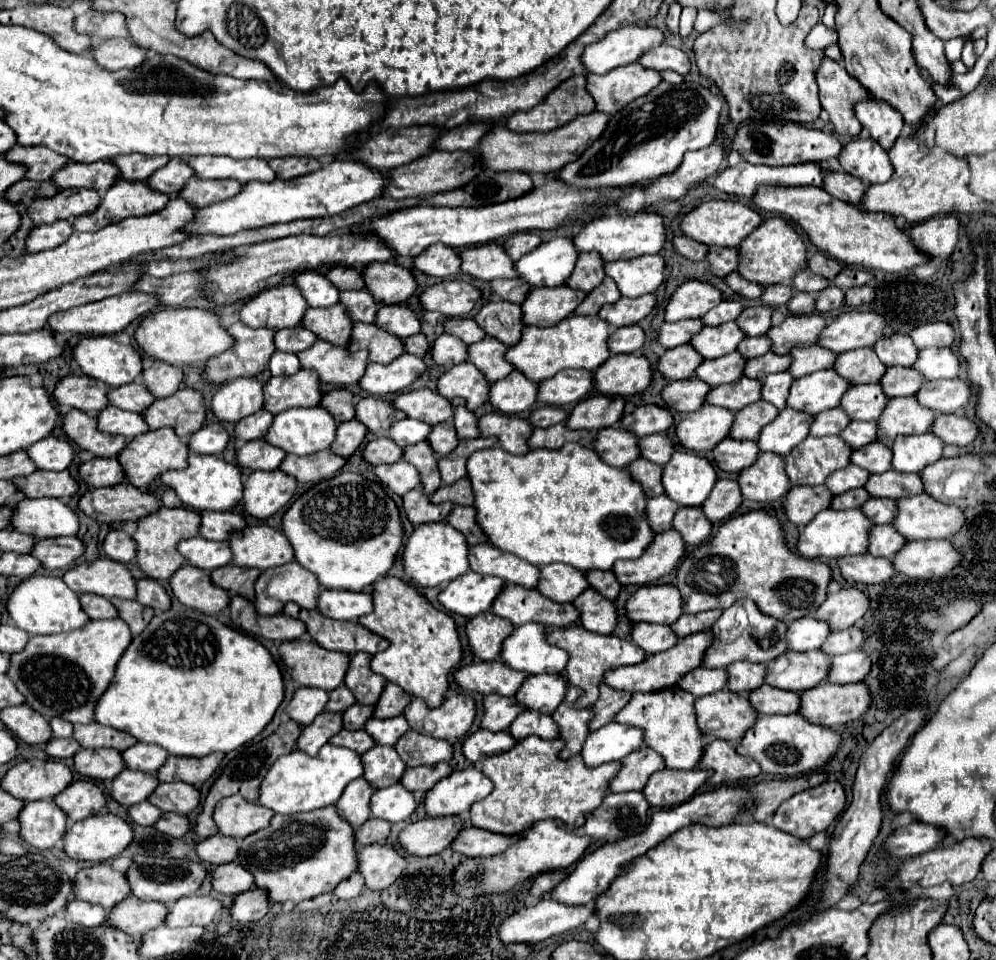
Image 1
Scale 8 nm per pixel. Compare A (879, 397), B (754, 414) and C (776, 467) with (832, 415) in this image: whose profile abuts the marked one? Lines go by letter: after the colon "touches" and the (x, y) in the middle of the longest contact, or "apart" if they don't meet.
A: touches (846, 412)
B: apart
C: apart

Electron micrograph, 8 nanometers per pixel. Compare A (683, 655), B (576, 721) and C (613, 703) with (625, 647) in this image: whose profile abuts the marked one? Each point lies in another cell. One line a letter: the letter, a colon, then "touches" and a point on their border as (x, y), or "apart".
A: touches (623, 665)
B: touches (580, 697)
C: touches (599, 694)

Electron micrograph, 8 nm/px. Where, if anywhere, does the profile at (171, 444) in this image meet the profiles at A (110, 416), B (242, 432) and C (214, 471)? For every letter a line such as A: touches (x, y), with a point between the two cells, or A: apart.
A: touches (139, 434)
B: apart
C: touches (176, 469)

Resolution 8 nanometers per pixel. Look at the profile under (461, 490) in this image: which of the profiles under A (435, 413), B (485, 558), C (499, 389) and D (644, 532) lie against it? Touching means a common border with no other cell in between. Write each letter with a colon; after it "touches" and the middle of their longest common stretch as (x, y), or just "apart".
A: apart
B: apart
C: apart
D: touches (472, 488)

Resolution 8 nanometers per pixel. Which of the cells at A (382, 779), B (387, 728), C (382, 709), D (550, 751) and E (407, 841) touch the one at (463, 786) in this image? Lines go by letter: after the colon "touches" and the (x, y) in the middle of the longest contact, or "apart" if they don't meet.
A: apart
B: apart
C: apart
D: touches (492, 784)
E: touches (443, 815)

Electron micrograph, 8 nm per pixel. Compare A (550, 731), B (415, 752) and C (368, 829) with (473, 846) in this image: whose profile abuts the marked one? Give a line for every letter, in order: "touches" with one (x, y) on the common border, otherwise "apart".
A: apart
B: apart
C: apart

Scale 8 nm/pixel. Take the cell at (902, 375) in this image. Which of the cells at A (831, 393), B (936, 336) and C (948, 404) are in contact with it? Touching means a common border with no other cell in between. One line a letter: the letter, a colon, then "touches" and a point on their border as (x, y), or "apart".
A: apart
B: apart
C: touches (919, 388)

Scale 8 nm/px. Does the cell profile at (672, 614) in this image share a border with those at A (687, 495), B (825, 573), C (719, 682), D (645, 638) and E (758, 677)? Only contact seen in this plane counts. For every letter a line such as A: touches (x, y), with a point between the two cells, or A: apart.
A: apart
B: touches (681, 595)
C: apart
D: touches (653, 622)
E: apart

